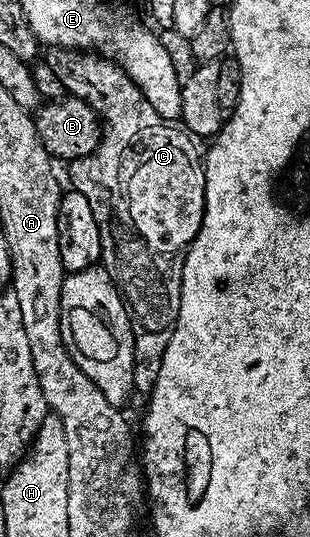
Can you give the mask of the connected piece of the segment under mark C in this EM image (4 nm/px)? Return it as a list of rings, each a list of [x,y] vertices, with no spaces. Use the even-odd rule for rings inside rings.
[[[50,47],[43,60],[51,66],[56,77],[63,82],[68,95],[85,100],[101,117],[103,131],[97,149],[89,156],[68,161],[72,191],[83,194],[91,202],[95,222],[99,226],[102,267],[113,279],[113,285],[121,292],[121,298],[129,310],[133,331],[133,387],[139,393],[153,391],[155,378],[159,378],[159,366],[163,366],[163,354],[171,342],[171,334],[179,318],[181,283],[186,249],[199,234],[199,226],[205,213],[205,165],[202,153],[197,153],[194,137],[176,123],[155,114],[155,106],[143,98],[139,86],[112,59],[100,60],[89,50],[70,50]]]

